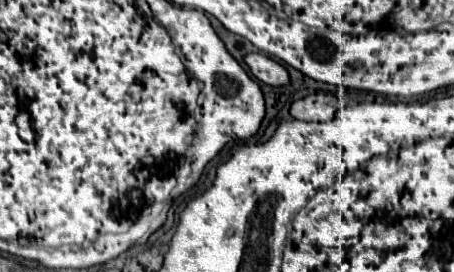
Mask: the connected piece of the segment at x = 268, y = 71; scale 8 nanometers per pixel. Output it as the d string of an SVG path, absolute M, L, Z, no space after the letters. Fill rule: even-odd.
M249 53L243 57L243 61L247 63L253 77L259 79L261 83L267 83L267 85L287 85L289 83L287 69L263 53Z

